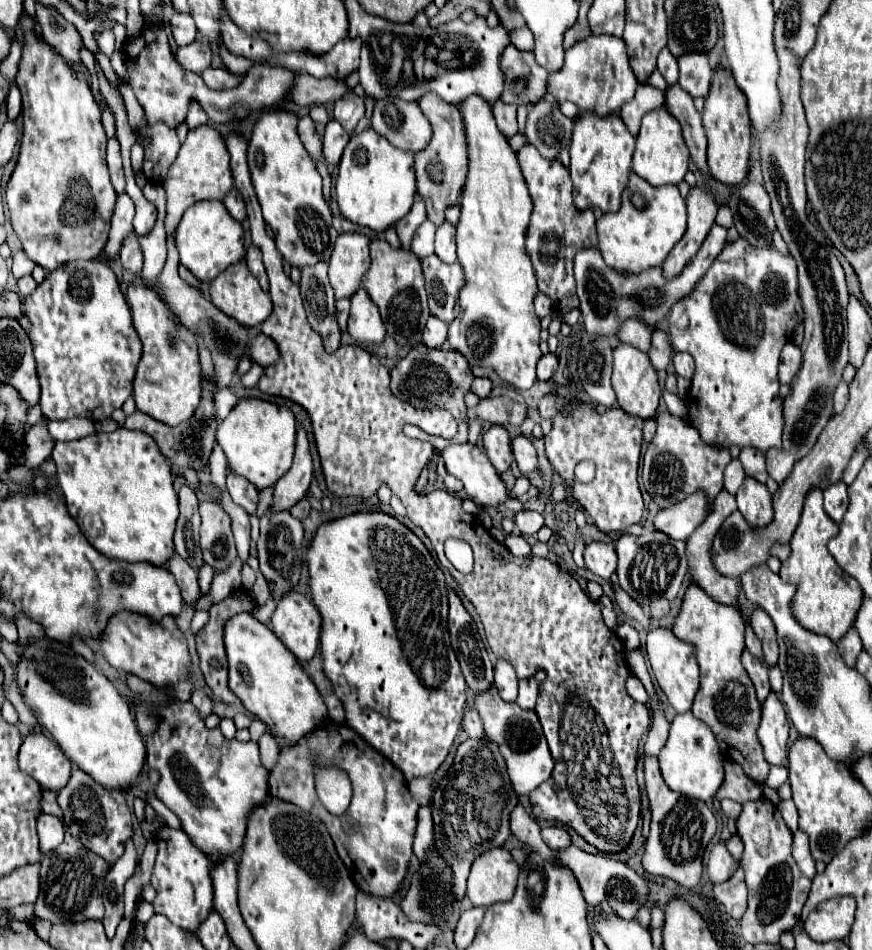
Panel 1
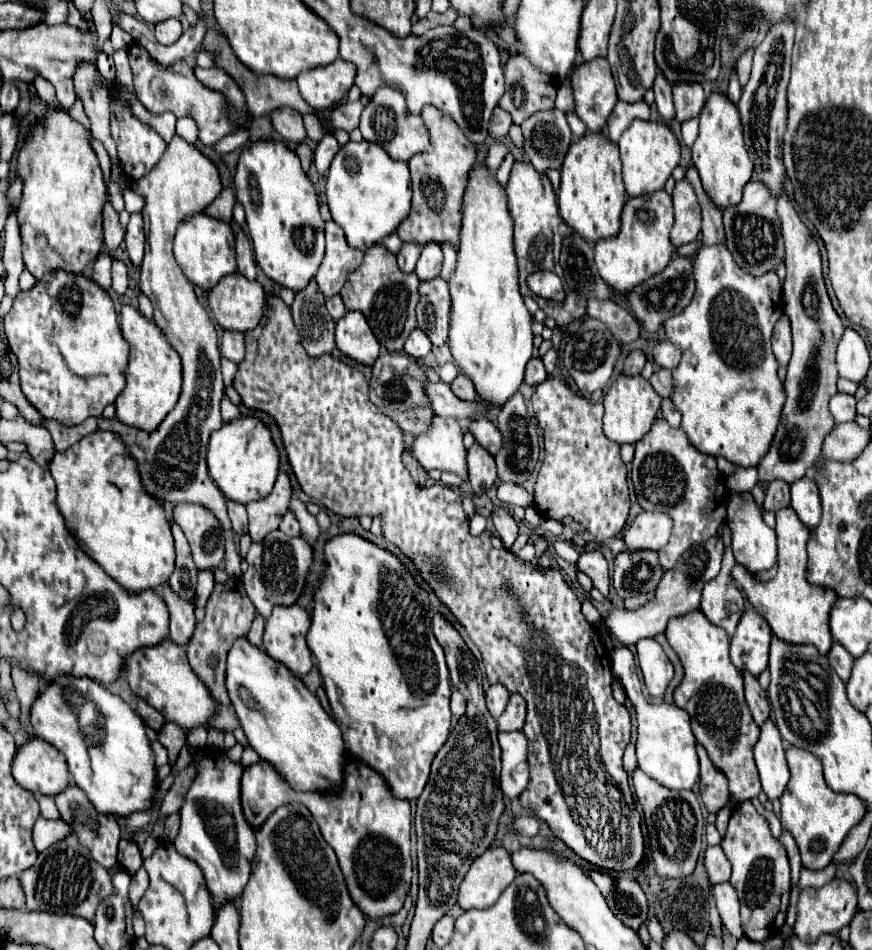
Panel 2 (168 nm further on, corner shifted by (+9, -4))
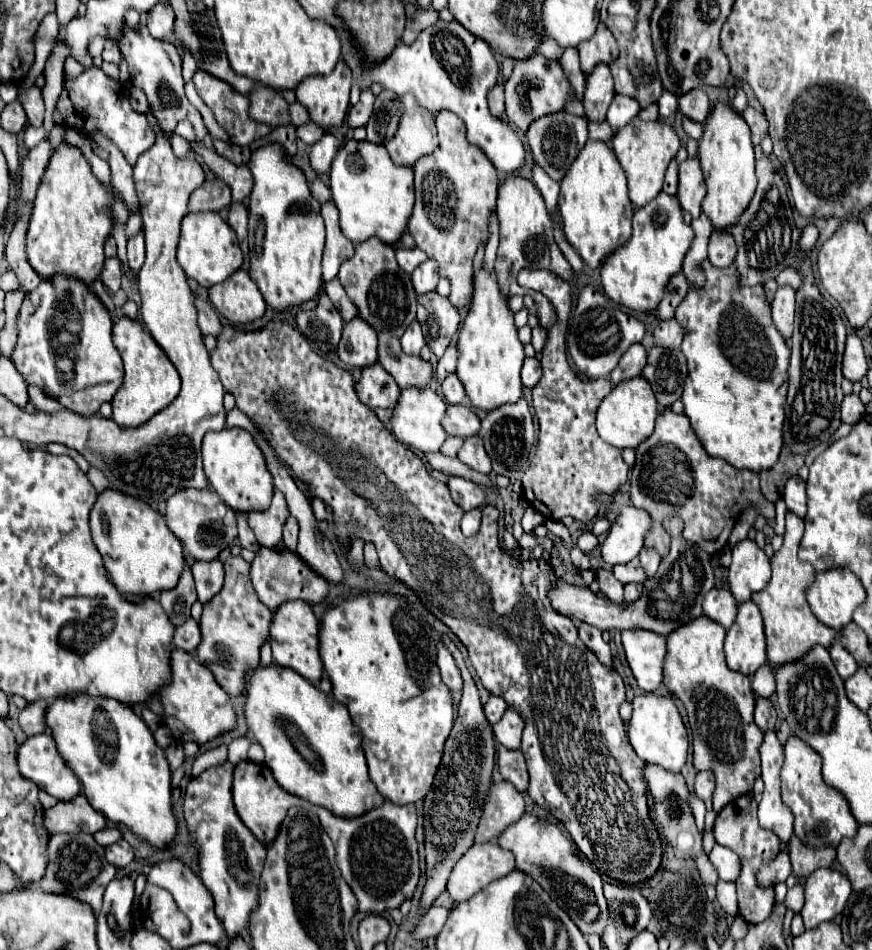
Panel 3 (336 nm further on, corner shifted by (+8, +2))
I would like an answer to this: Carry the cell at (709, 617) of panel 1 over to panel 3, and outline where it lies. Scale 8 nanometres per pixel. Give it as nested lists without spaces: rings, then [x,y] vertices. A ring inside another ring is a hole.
[[[699,616],[669,634],[667,660],[663,668],[663,684],[683,702],[689,716],[693,764],[697,770],[711,770],[715,774],[715,812],[721,812],[729,802],[753,790],[753,782],[761,774],[759,746],[763,740],[763,734],[753,720],[755,698],[751,682],[745,674],[729,670],[723,642],[725,628],[711,618]]]

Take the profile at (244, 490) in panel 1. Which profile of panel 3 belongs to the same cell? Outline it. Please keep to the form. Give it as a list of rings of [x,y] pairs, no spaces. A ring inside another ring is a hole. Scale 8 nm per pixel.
[[[235,512],[237,514],[237,530],[239,530],[239,544],[241,548],[247,548],[247,550],[257,550],[257,540],[253,536],[253,530],[249,530],[249,524],[247,524],[247,516],[241,514],[241,512]]]

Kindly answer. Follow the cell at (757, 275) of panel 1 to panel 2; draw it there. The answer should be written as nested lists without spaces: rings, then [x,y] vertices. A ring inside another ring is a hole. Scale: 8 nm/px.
[[[720,244],[720,248],[700,248],[694,256],[694,280],[696,280],[696,292],[694,292],[694,298],[692,302],[676,316],[668,318],[664,322],[664,330],[666,330],[666,336],[668,340],[672,340],[674,344],[678,344],[682,348],[682,360],[680,364],[674,368],[674,376],[676,376],[676,388],[674,388],[674,394],[672,394],[672,400],[674,404],[678,406],[678,410],[682,412],[682,424],[680,428],[688,434],[688,438],[692,440],[692,444],[702,452],[702,454],[708,454],[708,456],[722,456],[726,458],[728,462],[736,464],[736,466],[742,466],[742,468],[750,468],[750,466],[758,466],[760,460],[766,456],[766,452],[770,450],[770,444],[772,444],[772,438],[774,438],[774,432],[778,428],[778,422],[780,422],[780,416],[782,416],[782,406],[784,406],[784,400],[786,400],[786,394],[784,394],[784,386],[782,386],[782,380],[778,378],[778,362],[774,358],[774,352],[770,348],[770,336],[772,336],[772,328],[776,324],[776,320],[780,318],[782,314],[782,290],[780,290],[780,284],[778,284],[778,276],[776,274],[764,274],[764,276],[748,276],[734,260],[732,260],[732,254],[728,252],[728,248],[724,244]]]

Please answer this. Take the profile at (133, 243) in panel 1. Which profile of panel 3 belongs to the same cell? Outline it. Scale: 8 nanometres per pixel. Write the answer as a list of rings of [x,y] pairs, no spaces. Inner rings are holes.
[[[119,256],[107,258],[107,260],[105,260],[105,266],[103,266],[103,272],[101,272],[103,284],[105,284],[111,292],[117,292],[117,290],[121,288],[121,278],[123,278],[123,270],[121,270],[121,260],[119,260]]]

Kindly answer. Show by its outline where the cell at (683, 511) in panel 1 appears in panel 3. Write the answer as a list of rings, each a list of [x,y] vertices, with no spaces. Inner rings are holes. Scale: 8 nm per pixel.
[[[633,506],[623,508],[601,546],[603,560],[609,566],[615,566],[615,564],[627,564],[629,560],[639,556],[651,526],[653,520],[645,510]]]

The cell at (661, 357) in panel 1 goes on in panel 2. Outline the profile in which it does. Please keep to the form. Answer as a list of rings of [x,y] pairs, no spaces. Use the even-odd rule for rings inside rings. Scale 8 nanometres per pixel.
[[[632,350],[632,352],[628,354],[628,358],[624,360],[622,372],[624,372],[626,376],[636,376],[636,374],[642,372],[644,364],[646,364],[646,356],[644,356],[644,352],[642,352],[642,350]]]

